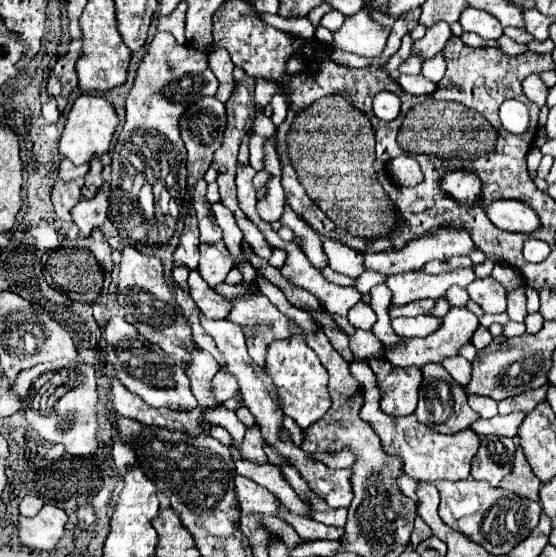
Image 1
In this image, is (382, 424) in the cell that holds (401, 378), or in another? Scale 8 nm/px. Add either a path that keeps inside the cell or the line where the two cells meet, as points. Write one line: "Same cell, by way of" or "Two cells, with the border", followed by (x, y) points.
Two cells, with the border (367, 360), (368, 366), (375, 374), (376, 386), (378, 386), (381, 392), (380, 408), (387, 415), (392, 415), (393, 417), (406, 417), (414, 414)

